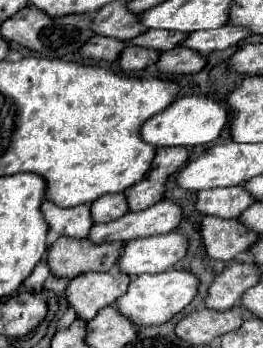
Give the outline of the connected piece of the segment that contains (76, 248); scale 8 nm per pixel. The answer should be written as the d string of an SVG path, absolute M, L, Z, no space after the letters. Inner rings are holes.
M60 237L48 249L48 267L54 277L74 279L88 271L112 271L122 245L94 245L88 239Z

